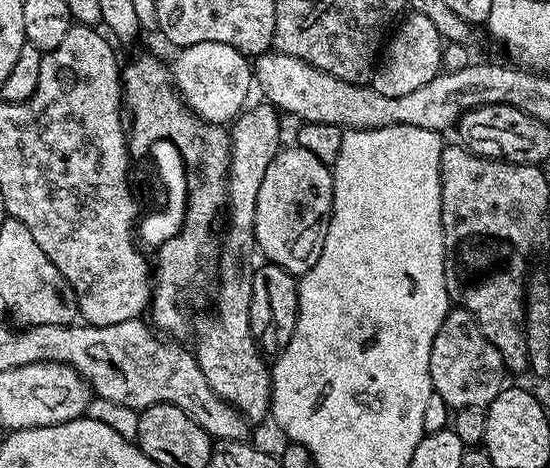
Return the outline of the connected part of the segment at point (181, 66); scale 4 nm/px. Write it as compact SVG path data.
M213 41L185 46L177 54L174 66L172 64L172 79L184 104L205 122L220 126L233 121L245 107L254 84L254 70L249 59L232 45Z

